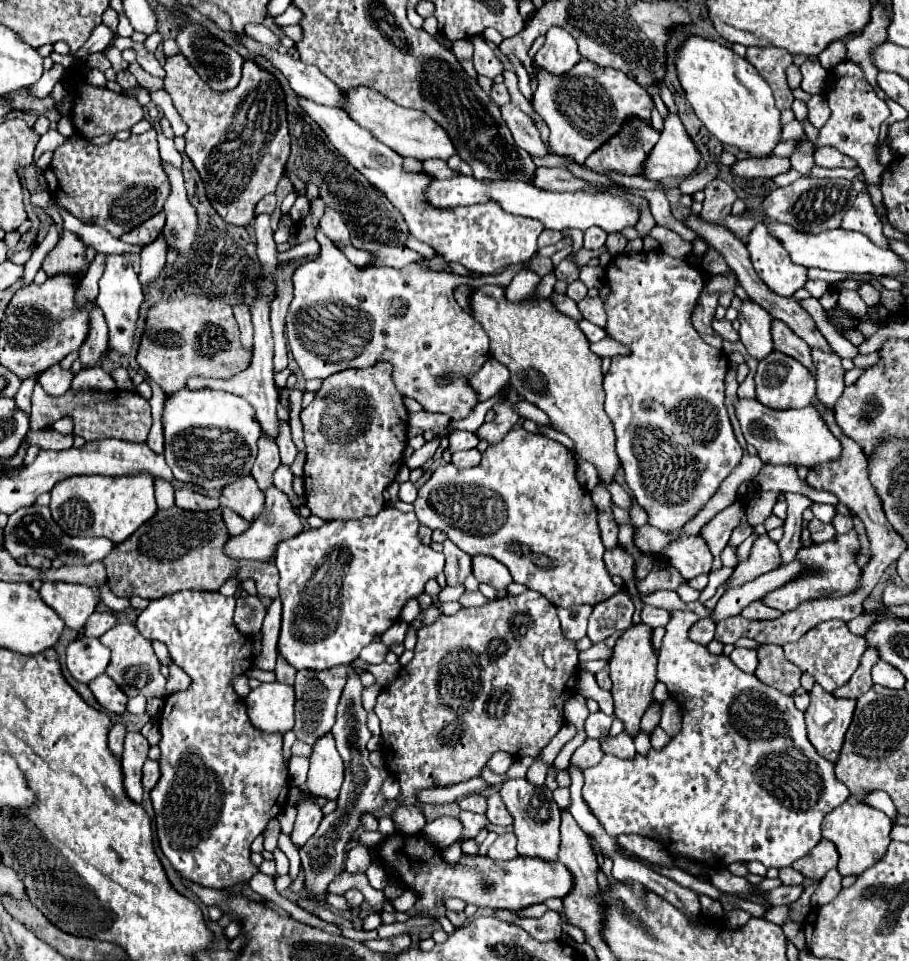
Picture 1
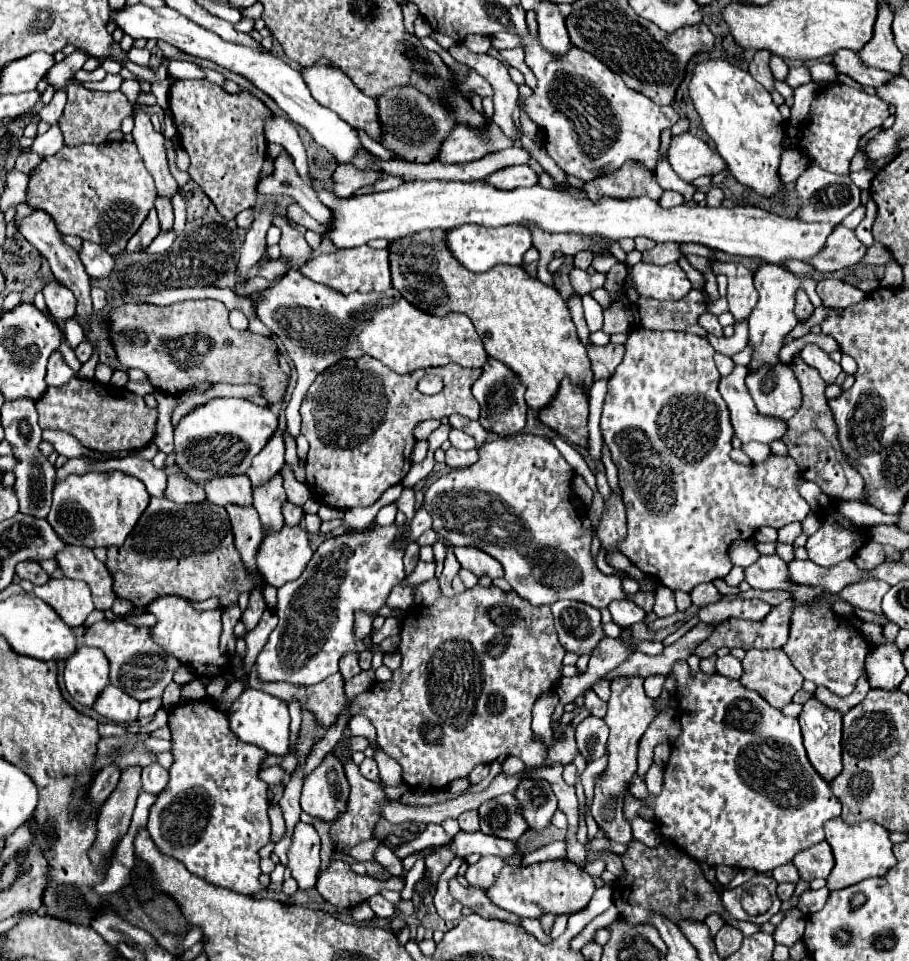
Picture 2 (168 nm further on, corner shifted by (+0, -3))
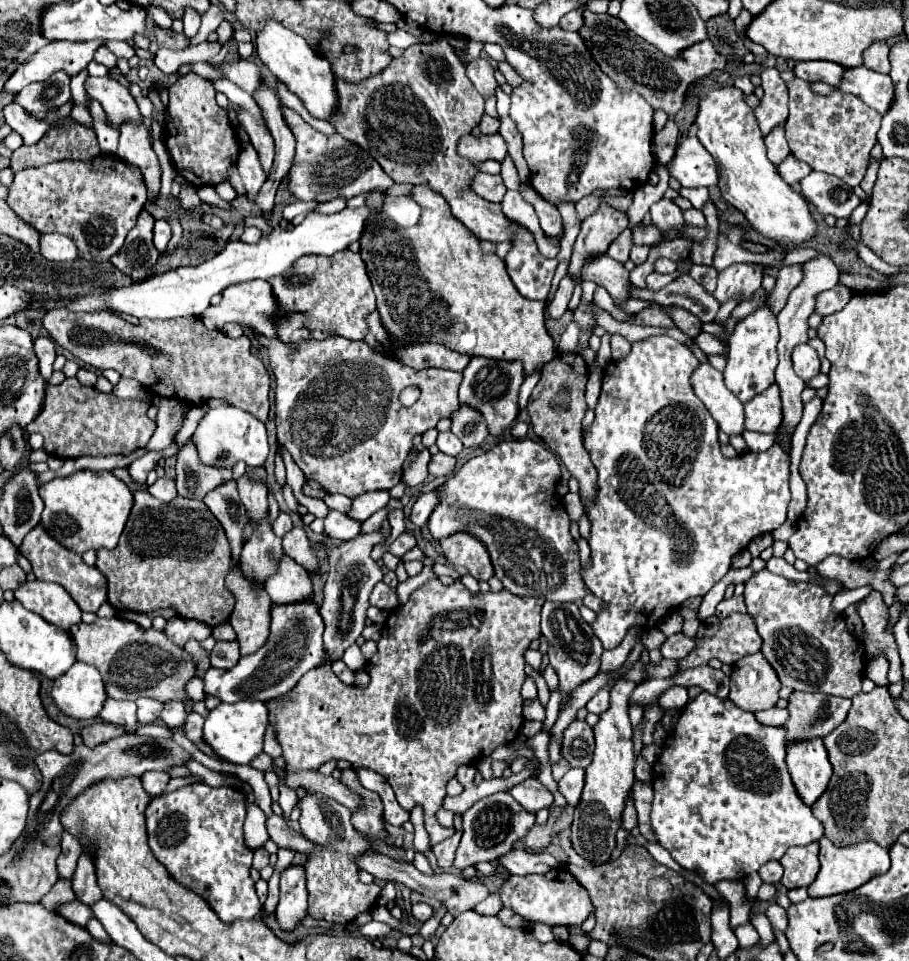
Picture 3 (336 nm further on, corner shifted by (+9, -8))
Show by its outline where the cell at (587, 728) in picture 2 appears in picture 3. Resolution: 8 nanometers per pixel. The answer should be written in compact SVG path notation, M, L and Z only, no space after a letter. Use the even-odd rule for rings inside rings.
M573 720L565 730L563 738L563 758L573 768L587 768L593 758L593 728L587 722Z

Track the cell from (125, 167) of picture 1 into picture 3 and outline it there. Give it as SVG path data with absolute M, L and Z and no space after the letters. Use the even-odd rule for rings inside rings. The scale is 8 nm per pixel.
M99 154L87 162L59 160L17 172L7 204L39 232L57 232L75 240L81 258L105 262L121 250L145 200L139 166L127 164L117 154Z

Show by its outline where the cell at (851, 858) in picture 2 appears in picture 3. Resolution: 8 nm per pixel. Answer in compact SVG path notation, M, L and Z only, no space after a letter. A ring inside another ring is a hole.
M823 836L819 840L819 844L821 844L821 852L819 852L821 870L815 878L815 882L809 886L811 898L851 892L851 890L859 888L861 884L865 884L867 880L871 880L879 874L885 874L889 870L889 848L883 848L883 846L875 844L873 840L861 840L861 842L849 844L845 848L837 848L835 844L831 844L831 840L827 840Z

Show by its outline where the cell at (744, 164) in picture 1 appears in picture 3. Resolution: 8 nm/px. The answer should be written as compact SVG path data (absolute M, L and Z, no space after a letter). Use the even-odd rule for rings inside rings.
M787 156L779 166L777 166L777 172L779 172L779 176L787 182L787 184L793 184L793 182L799 182L801 178L805 178L809 172L811 172L811 168L805 164L805 162L801 162L801 160L797 160L795 156Z

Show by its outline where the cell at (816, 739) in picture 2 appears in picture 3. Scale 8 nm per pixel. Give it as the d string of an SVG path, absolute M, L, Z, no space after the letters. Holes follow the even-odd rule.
M823 738L791 742L785 762L799 796L811 806L823 794L833 774Z

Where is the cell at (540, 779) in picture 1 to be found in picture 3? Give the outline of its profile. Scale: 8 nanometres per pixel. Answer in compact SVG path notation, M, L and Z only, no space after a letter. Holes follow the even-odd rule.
M437 579L427 582L425 586L421 586L419 590L415 590L409 600L395 608L391 612L391 616L387 618L385 626L383 626L383 638L377 642L379 650L377 654L369 660L369 668L367 672L371 674L371 682L367 688L359 688L359 686L345 686L335 672L331 672L331 664L323 664L311 672L307 672L307 676L303 676L303 680L293 688L293 692L289 692L287 696L279 696L279 700L267 700L265 706L269 710L269 718L273 724L273 732L275 732L275 740L277 744L283 748L283 758L285 758L285 768L291 772L297 770L317 770L323 762L327 760L347 760L351 762L351 766L367 766L375 772L379 772L381 776L385 776L385 780L391 784L397 802L405 810L411 810L415 804L421 804L427 812L425 812L425 829L429 835L431 848L443 842L445 838L449 838L455 830L453 828L443 828L437 820L435 820L435 812L439 810L443 798L445 798L445 786L451 778L455 778L457 768L461 764L471 764L479 758L487 758L491 756L491 752L497 746L505 746L511 744L515 740L515 736L519 734L519 728L523 724L523 698L521 698L521 686L527 678L525 674L525 650L531 646L533 640L541 638L541 628L539 628L539 620L541 620L541 608L543 608L543 600L539 598L521 598L515 596L511 592L507 592L505 588L497 594L493 592L479 592L473 594L469 592L461 582L455 582L451 586L443 586Z

